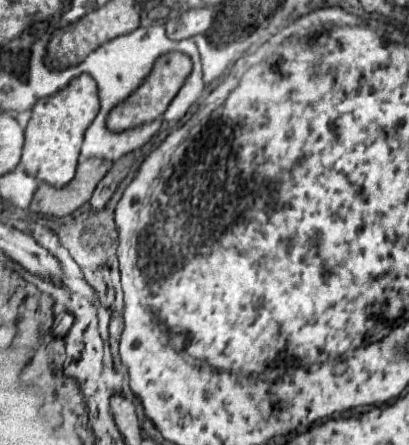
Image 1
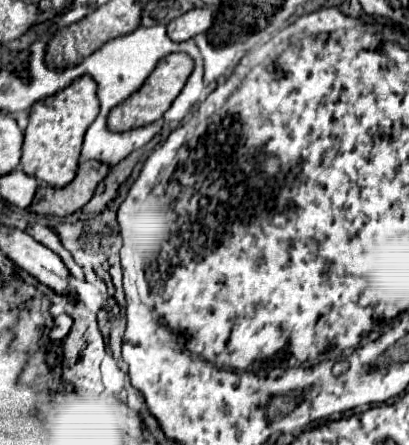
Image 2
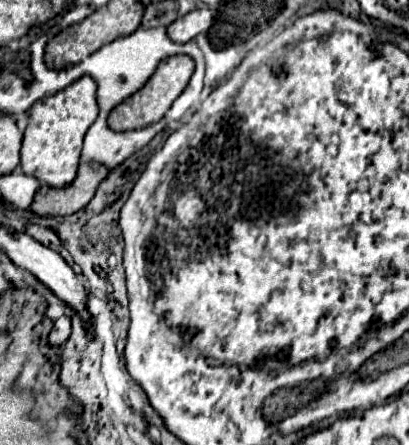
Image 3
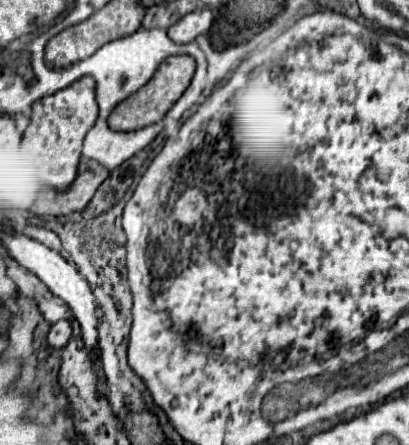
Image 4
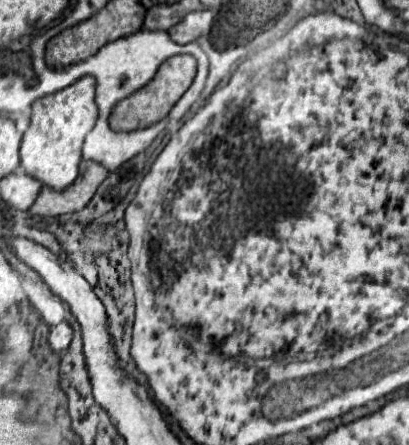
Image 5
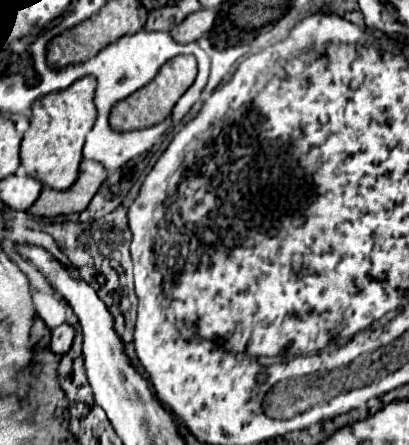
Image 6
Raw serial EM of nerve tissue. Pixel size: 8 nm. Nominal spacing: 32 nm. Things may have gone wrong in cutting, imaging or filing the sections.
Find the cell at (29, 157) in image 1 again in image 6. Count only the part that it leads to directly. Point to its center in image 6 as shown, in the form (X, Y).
(52, 148)

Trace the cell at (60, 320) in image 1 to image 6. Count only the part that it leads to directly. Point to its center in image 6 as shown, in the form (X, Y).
(62, 338)

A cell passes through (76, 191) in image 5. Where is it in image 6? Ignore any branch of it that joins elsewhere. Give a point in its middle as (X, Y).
(53, 203)

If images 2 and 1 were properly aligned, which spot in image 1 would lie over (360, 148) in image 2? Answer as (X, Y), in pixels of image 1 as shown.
(360, 148)

